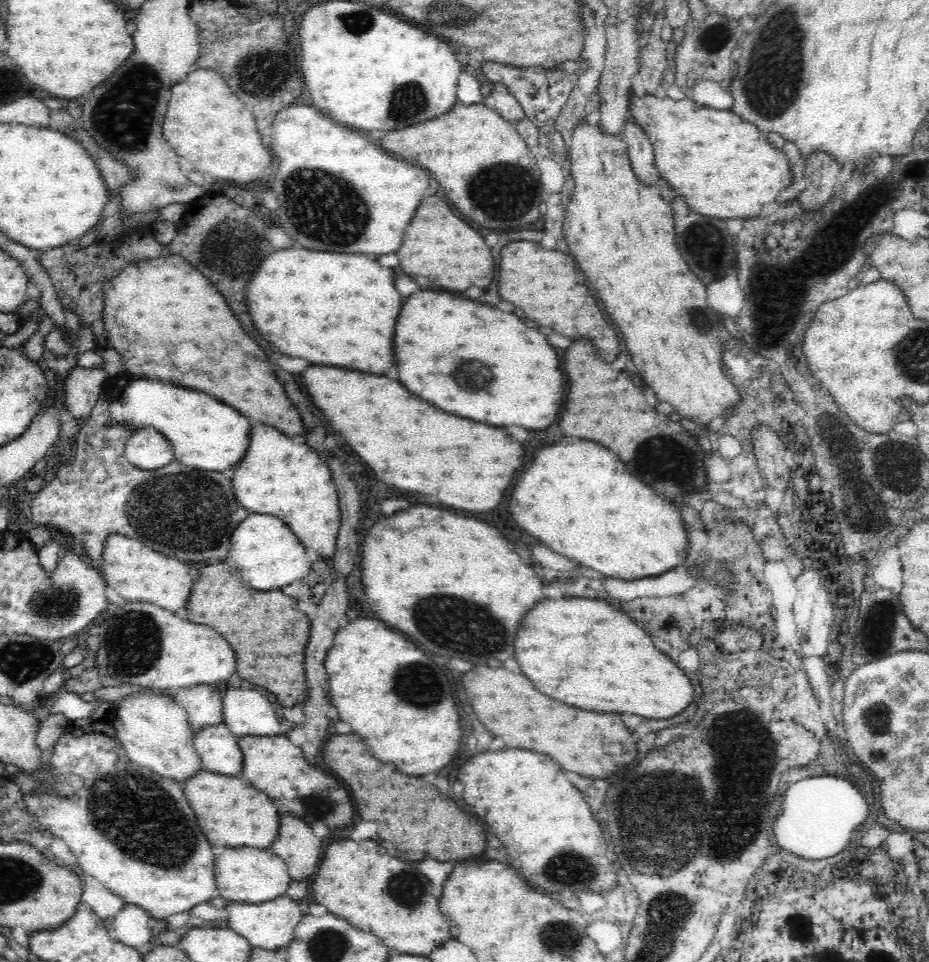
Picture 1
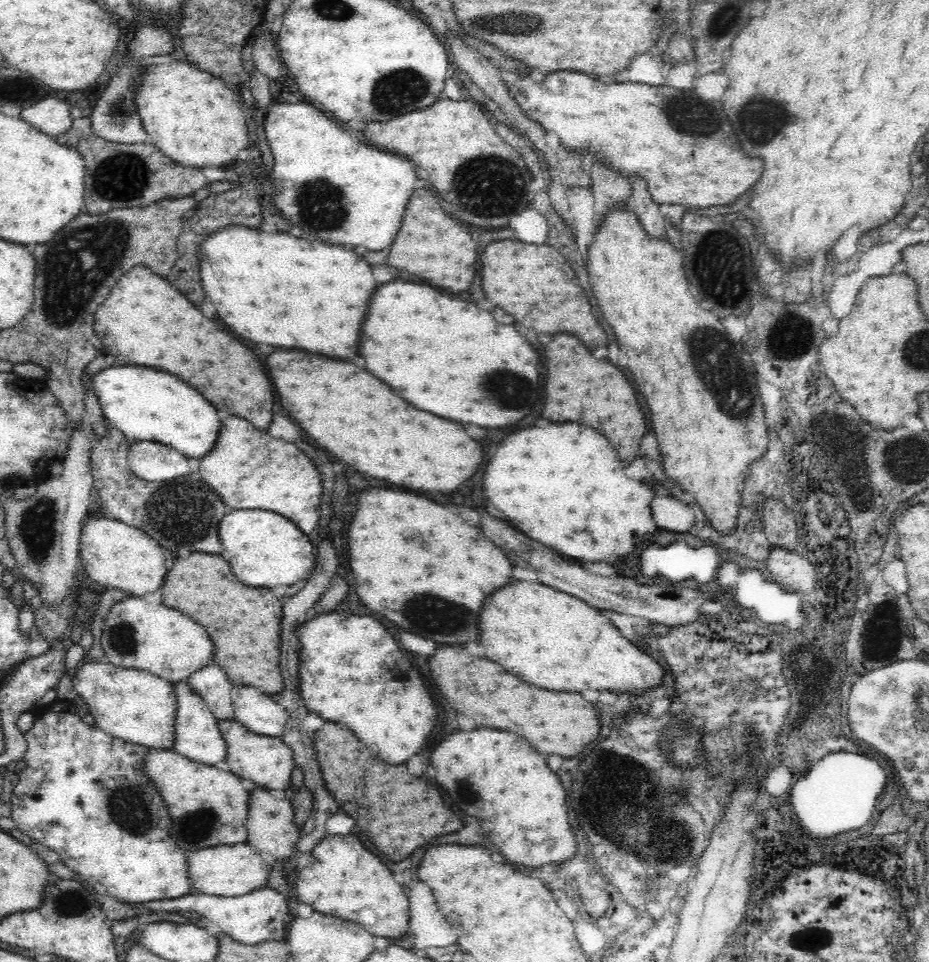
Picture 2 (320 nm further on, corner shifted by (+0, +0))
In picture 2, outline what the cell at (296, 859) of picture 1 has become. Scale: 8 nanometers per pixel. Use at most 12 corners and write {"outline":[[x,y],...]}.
{"outline":[[248,791],[247,844],[269,860],[298,842],[291,800]]}

